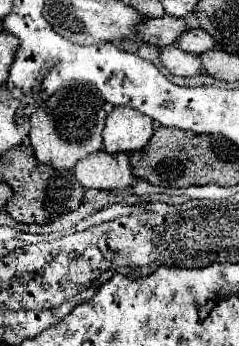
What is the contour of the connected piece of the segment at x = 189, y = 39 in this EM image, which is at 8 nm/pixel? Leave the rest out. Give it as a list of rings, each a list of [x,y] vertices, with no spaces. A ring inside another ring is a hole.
[[[190,28],[186,32],[182,32],[176,40],[178,48],[184,52],[192,52],[192,54],[202,54],[210,48],[216,48],[216,42],[212,40],[212,36],[202,30],[202,28]]]

